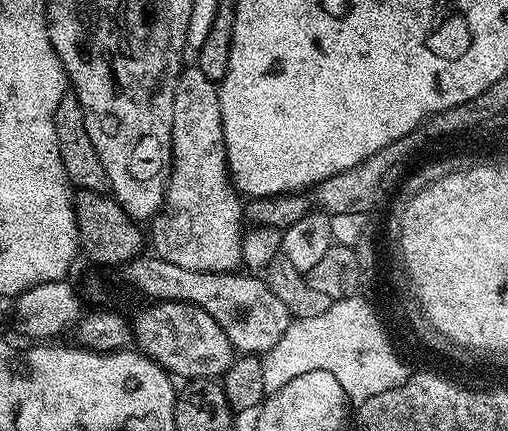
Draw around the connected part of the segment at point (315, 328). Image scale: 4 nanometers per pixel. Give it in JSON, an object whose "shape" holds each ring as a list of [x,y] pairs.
{"shape":[[[358,301],[341,303],[341,306],[327,309],[327,313],[319,313],[319,317],[293,319],[287,333],[283,333],[279,341],[275,341],[270,351],[264,352],[261,360],[266,392],[283,389],[287,381],[295,381],[295,377],[303,377],[303,373],[326,371],[339,381],[339,385],[343,385],[343,393],[354,404],[367,401],[367,397],[375,397],[375,393],[385,393],[387,379],[393,379],[393,359],[398,355],[398,350],[392,347],[388,336],[381,335],[380,328],[381,326],[377,326],[377,320],[373,319],[373,314],[370,314],[369,307]]]}

